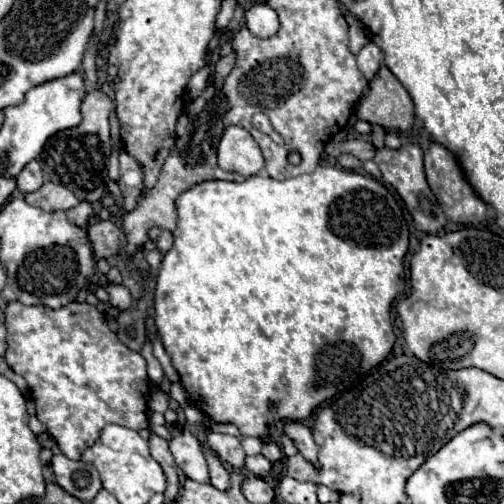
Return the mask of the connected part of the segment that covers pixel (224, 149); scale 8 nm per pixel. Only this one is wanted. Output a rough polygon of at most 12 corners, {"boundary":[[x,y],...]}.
{"boundary":[[227,126],[217,148],[219,166],[255,176],[265,160],[253,136]]}

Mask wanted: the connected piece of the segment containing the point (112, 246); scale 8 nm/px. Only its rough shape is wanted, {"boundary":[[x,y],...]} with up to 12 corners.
{"boundary":[[101,220],[89,226],[95,258],[121,248],[117,224]]}

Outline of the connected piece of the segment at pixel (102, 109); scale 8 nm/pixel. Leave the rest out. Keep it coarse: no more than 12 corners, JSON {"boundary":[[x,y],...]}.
{"boundary":[[101,90],[83,122],[45,142],[47,180],[97,202],[107,184],[113,102]]}

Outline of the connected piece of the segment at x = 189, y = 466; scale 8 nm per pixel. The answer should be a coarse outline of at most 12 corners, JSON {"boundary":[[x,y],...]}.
{"boundary":[[185,430],[169,442],[187,478],[209,484],[203,448]]}

